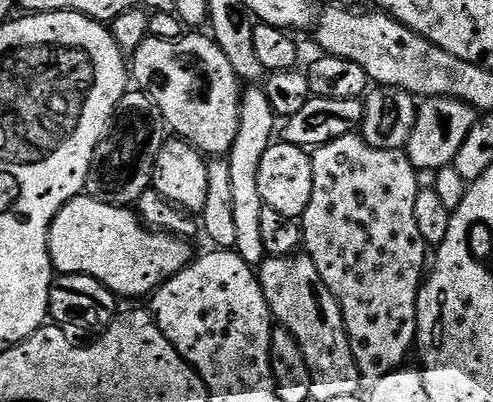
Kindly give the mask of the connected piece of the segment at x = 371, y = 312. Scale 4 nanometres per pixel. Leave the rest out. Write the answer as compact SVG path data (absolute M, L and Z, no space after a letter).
M358 133L314 147L311 163L313 200L309 200L309 208L305 208L301 219L302 249L311 257L313 264L317 264L321 280L329 292L333 292L343 313L359 377L370 384L400 369L415 344L417 296L429 262L427 242L419 227L419 214L415 211L421 197L416 168L403 150L373 148Z

